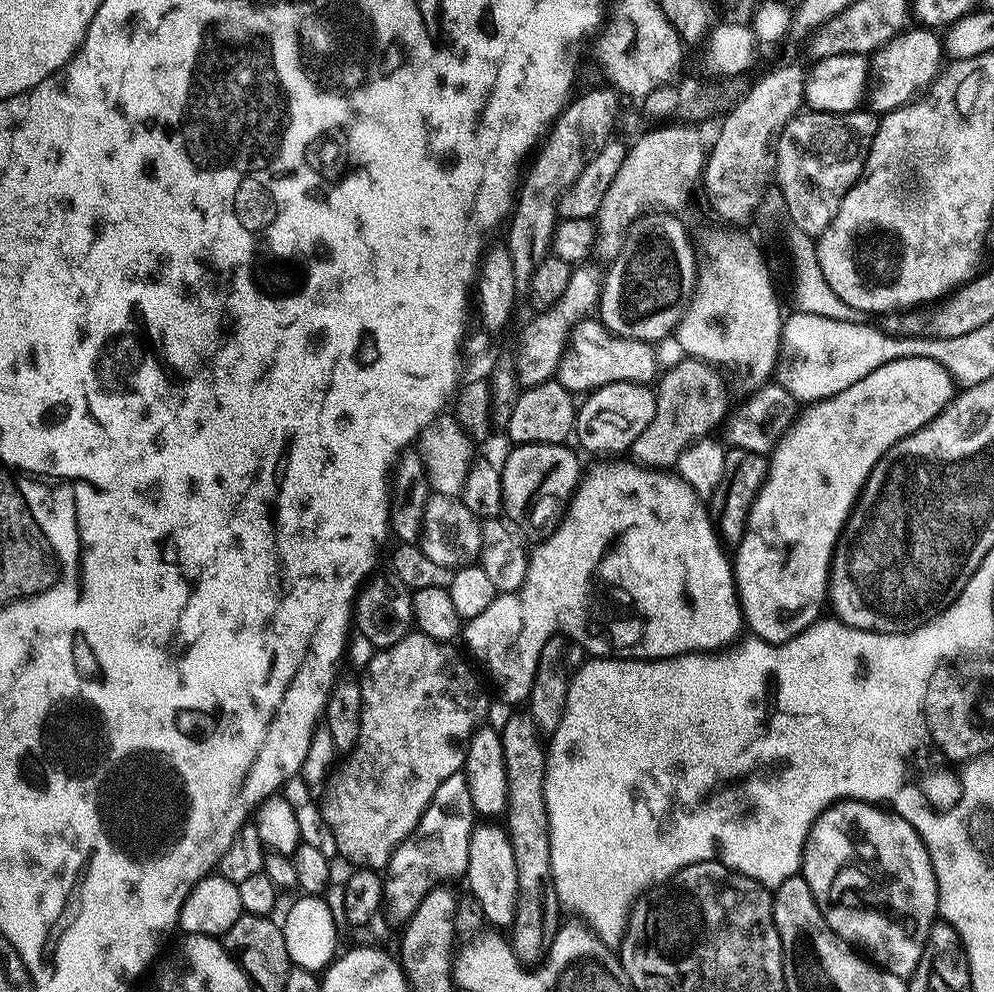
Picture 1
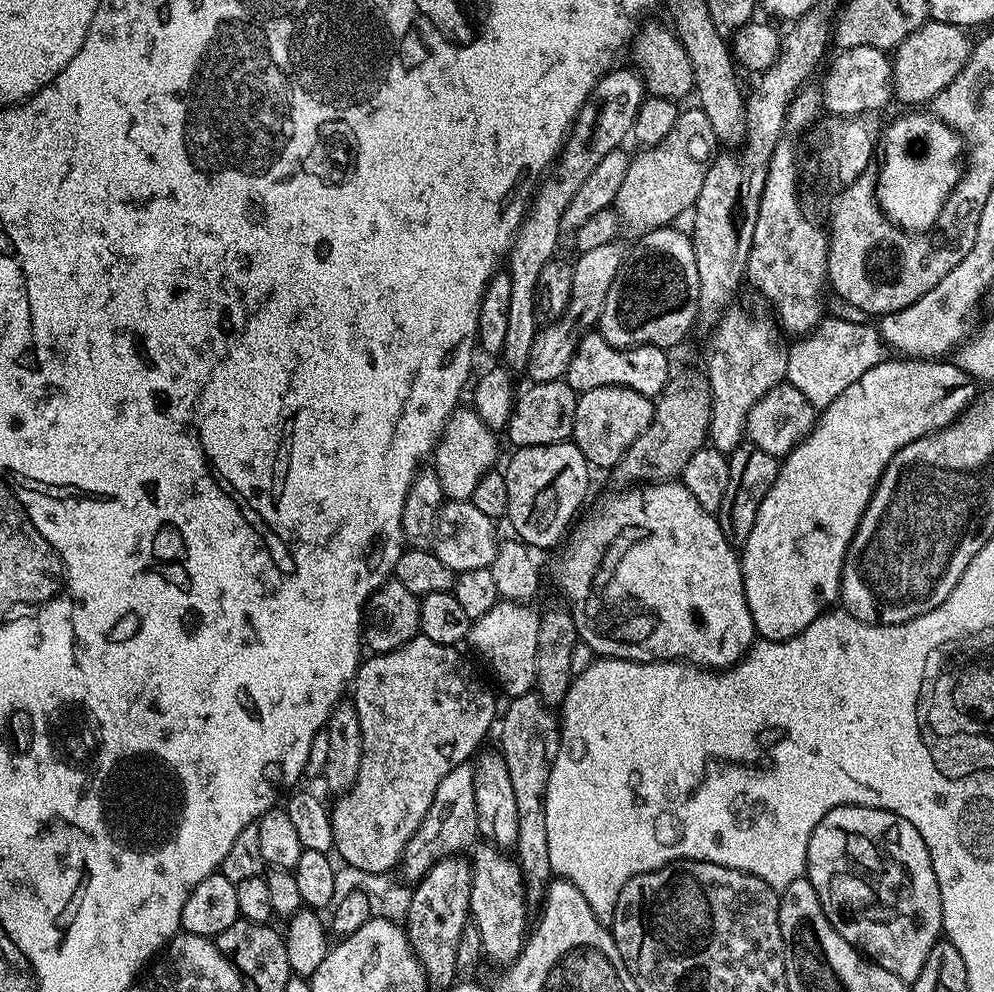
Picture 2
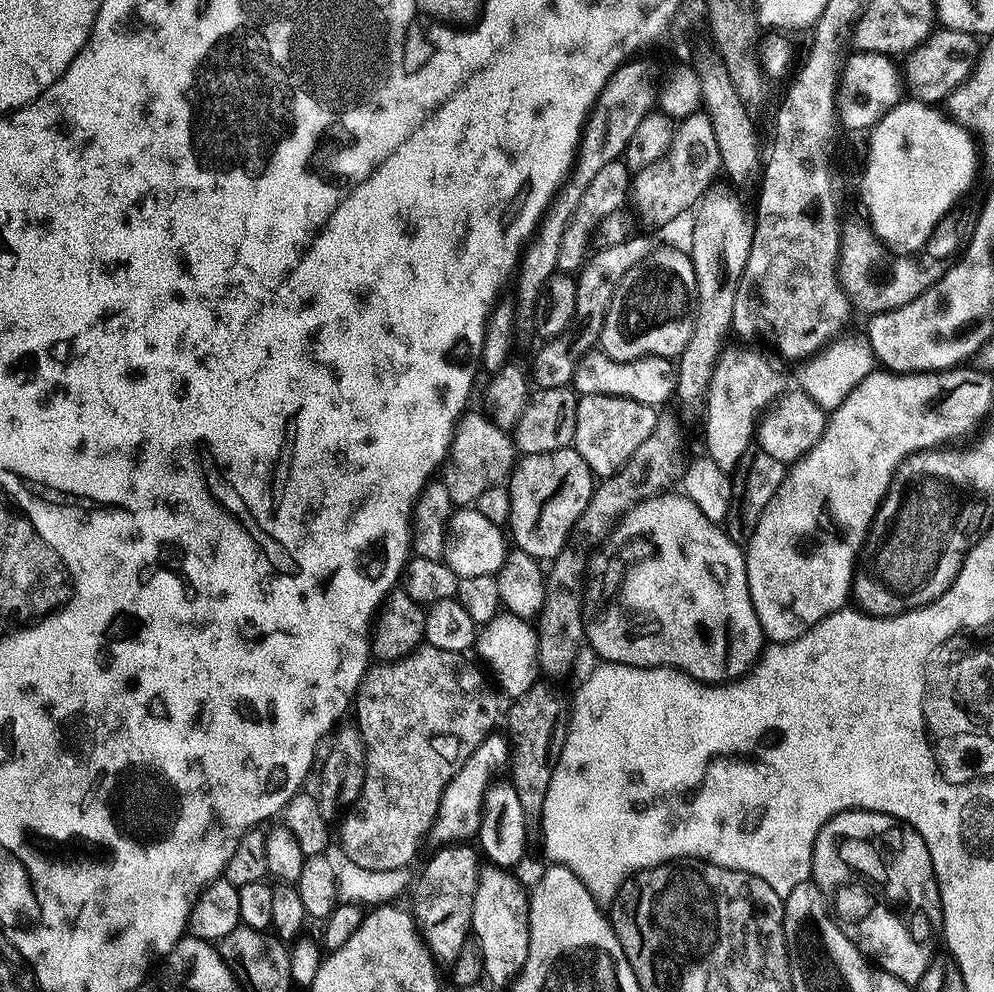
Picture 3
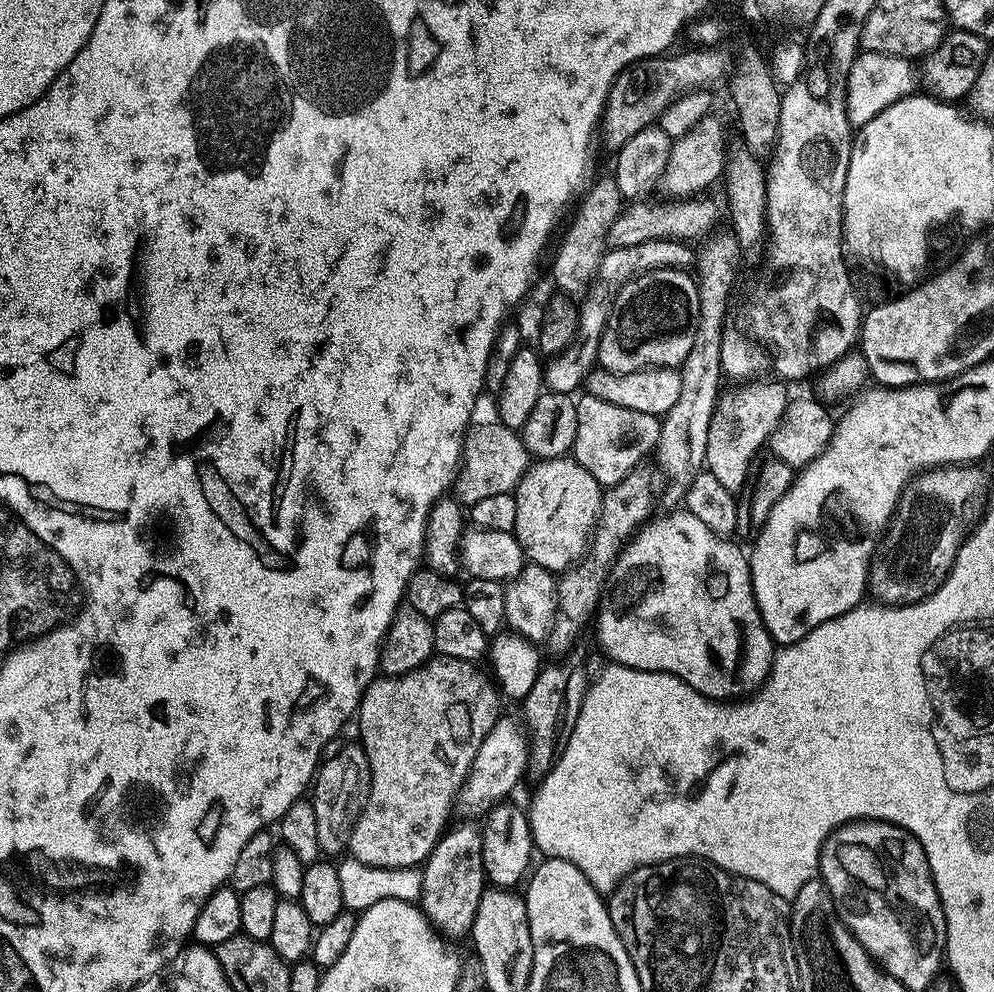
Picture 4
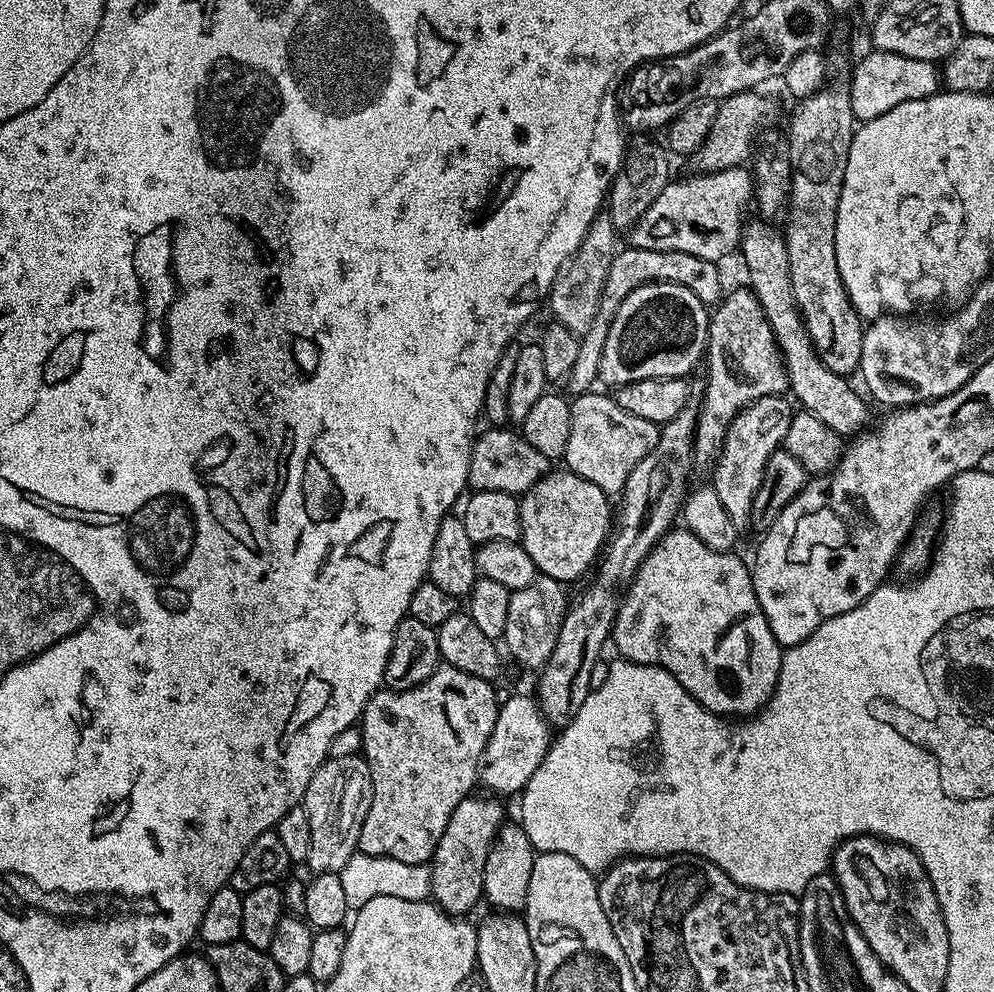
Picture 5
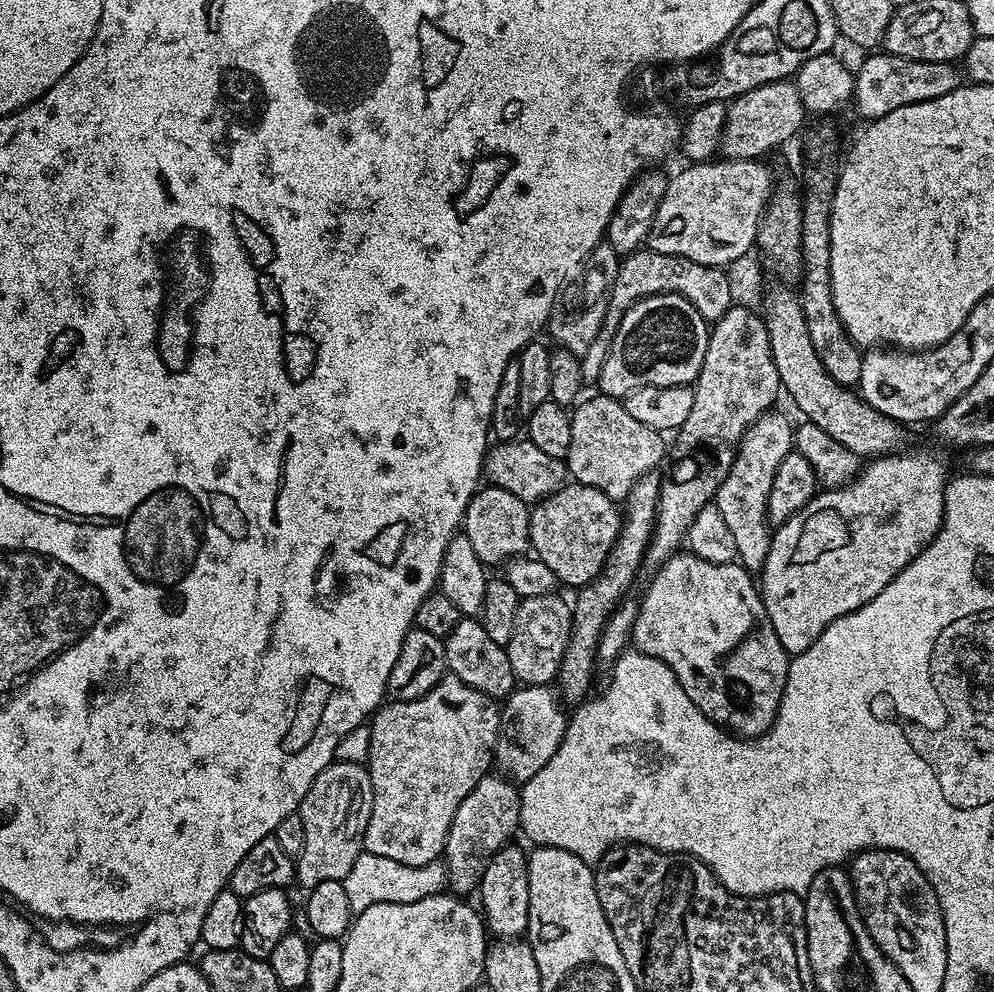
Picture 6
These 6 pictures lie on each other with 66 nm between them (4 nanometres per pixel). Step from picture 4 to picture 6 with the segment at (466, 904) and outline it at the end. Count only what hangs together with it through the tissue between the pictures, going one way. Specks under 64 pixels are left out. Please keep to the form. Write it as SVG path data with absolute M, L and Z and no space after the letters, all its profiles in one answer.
M489 774L481 778L466 798L462 798L458 814L454 814L454 822L450 822L442 853L444 869L448 872L447 887L453 893L475 893L482 882L482 874L486 874L486 866L490 866L490 858L494 858L494 854L515 837L512 835L517 835L520 793L521 789L507 775Z

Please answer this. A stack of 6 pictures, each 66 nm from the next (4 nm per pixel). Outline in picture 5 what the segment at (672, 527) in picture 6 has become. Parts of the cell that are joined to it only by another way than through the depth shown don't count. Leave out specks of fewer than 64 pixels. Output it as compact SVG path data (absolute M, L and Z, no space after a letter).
M749 287L727 293L713 309L708 323L707 364L704 394L698 404L692 458L694 462L710 466L720 455L725 434L741 410L758 398L781 396L789 391L788 372L780 348L770 324L766 322L761 303Z

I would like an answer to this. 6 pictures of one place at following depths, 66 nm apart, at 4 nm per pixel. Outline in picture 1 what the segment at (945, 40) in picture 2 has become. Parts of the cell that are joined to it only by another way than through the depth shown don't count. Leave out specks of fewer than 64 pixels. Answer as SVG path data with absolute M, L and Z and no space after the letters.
M924 26L909 27L899 32L883 48L876 49L870 60L870 68L874 73L874 87L870 92L871 111L877 114L893 112L895 108L905 107L916 96L915 92L923 93L942 71L940 56L942 57L941 37Z

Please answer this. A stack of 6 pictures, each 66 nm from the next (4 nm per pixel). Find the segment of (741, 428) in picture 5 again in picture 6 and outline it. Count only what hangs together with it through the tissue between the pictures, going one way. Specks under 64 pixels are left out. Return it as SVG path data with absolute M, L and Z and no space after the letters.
M776 411L764 412L745 430L736 448L733 465L714 497L715 506L722 510L722 518L734 538L739 563L753 574L763 569L772 545L773 529L768 522L768 499L774 473L782 458L786 458L786 454L794 448L794 424Z

